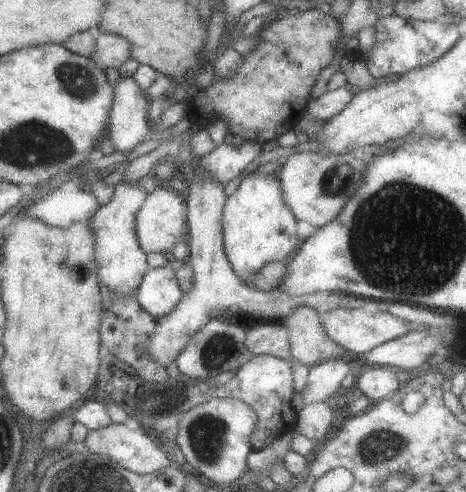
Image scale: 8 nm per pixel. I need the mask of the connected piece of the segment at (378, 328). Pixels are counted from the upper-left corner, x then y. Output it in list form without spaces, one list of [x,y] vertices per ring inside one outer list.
[[[334,308],[324,318],[319,318],[326,336],[355,355],[363,355],[376,346],[398,338],[399,335],[408,334],[408,321],[396,318],[388,312],[370,312],[363,308]]]

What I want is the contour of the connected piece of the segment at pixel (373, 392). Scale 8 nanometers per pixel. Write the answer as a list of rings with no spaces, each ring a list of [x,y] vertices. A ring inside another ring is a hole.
[[[370,368],[368,372],[364,372],[356,381],[356,386],[360,390],[362,396],[368,396],[371,405],[388,398],[394,394],[403,385],[398,380],[398,375],[388,368]]]

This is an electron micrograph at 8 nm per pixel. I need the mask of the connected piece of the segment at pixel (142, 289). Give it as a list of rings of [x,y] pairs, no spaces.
[[[170,265],[147,269],[136,291],[142,310],[156,318],[170,314],[178,306],[182,295]]]

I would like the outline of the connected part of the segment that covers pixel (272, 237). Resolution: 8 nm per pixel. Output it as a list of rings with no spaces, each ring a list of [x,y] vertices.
[[[252,172],[244,177],[234,194],[230,195],[228,200],[226,200],[221,222],[223,226],[223,246],[226,258],[244,285],[248,285],[252,276],[259,274],[262,266],[270,264],[270,262],[288,259],[290,255],[295,254],[298,246],[300,246],[298,244],[300,240],[296,233],[297,220],[294,218],[294,214],[288,210],[288,206],[284,204],[280,180],[274,174],[262,176],[262,174]]]

